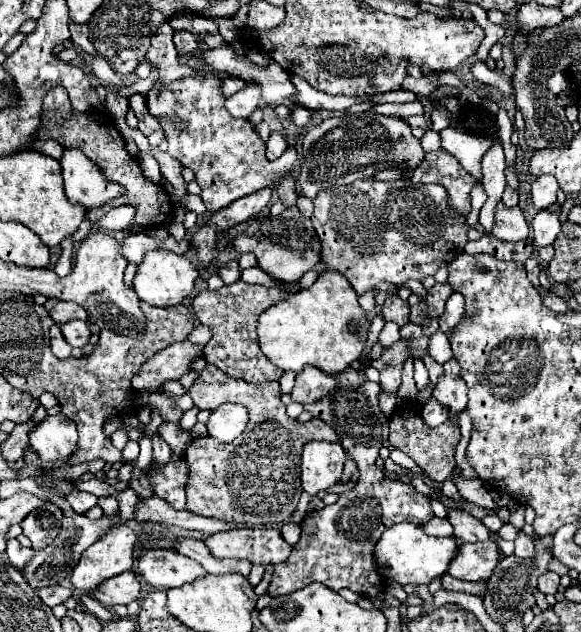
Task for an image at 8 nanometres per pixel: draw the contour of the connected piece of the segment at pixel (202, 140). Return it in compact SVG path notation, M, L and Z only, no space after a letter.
M199 69L193 75L173 81L169 87L153 87L147 93L147 107L153 117L157 117L163 125L165 139L169 141L169 155L179 159L185 167L195 173L195 181L201 185L201 199L209 211L225 209L231 201L251 195L259 189L271 187L283 174L291 171L298 159L298 154L293 146L289 146L276 161L267 161L265 157L265 143L257 137L255 129L245 119L235 119L225 109L225 95L221 93L223 75L215 71Z

